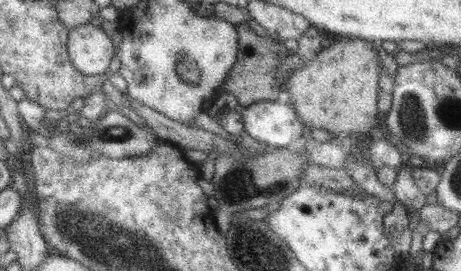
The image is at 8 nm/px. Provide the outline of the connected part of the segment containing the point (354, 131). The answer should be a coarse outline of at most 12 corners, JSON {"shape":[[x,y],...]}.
{"shape":[[331,38],[288,75],[303,127],[332,139],[377,125],[378,54]]}

